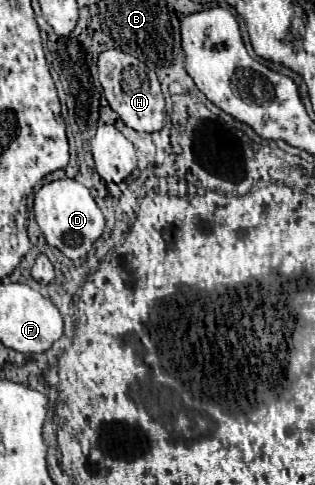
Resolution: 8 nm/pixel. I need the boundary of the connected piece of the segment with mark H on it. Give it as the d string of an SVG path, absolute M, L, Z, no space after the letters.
M105 50L99 54L99 82L103 86L103 94L109 102L109 106L119 114L119 118L133 130L137 132L157 132L163 128L163 108L165 108L165 100L161 94L161 86L159 80L153 72L145 72L143 64L131 56L125 54L121 50Z

